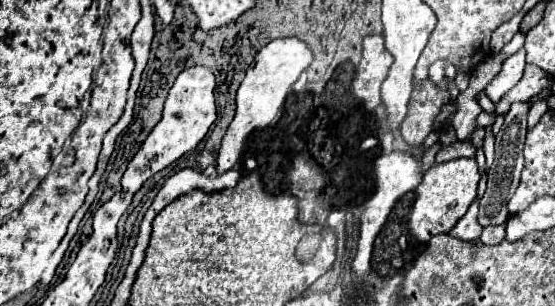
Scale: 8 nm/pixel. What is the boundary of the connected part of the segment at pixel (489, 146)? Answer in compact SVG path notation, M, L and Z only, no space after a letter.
M492 126L485 127L486 135L483 144L483 150L485 150L485 158L487 158L487 170L489 166L493 164L495 158L495 136L491 132Z

